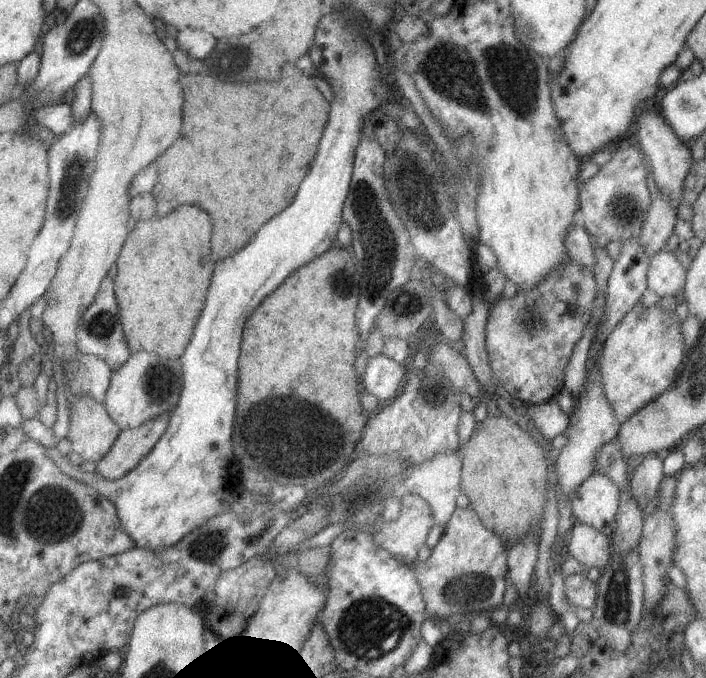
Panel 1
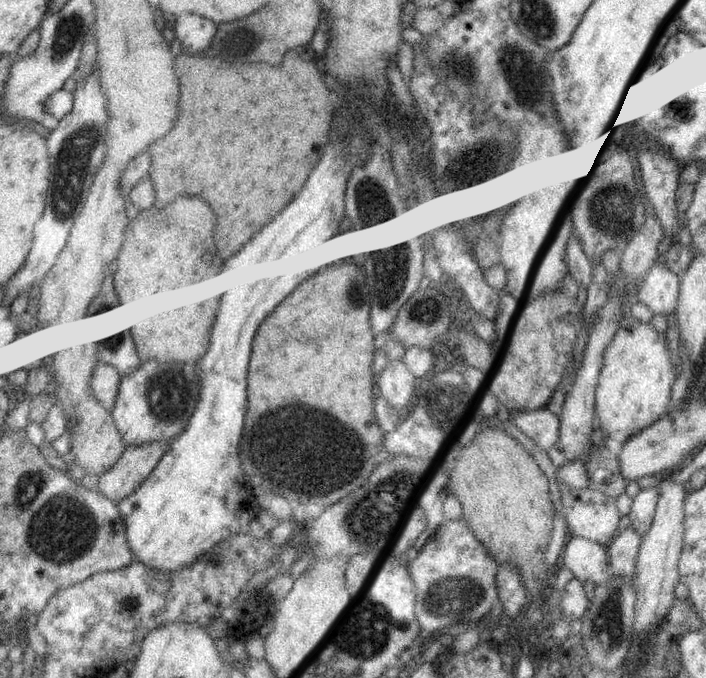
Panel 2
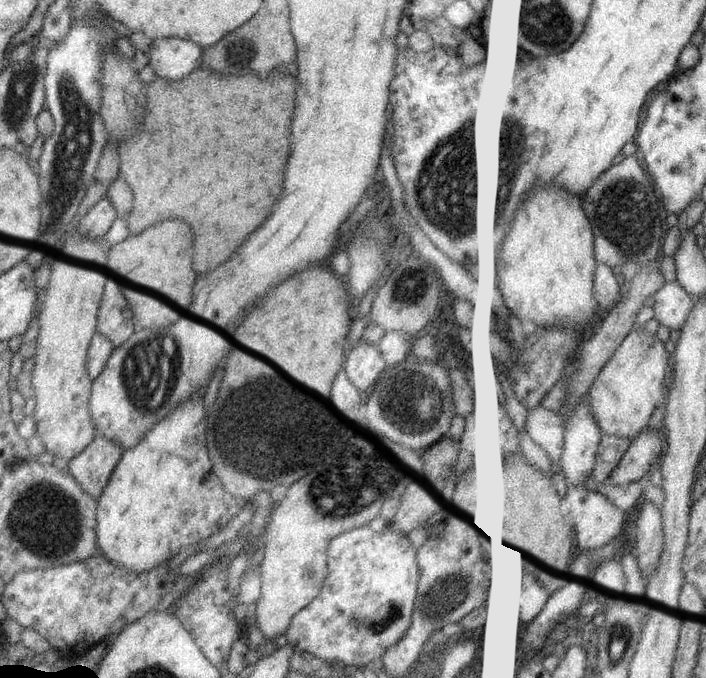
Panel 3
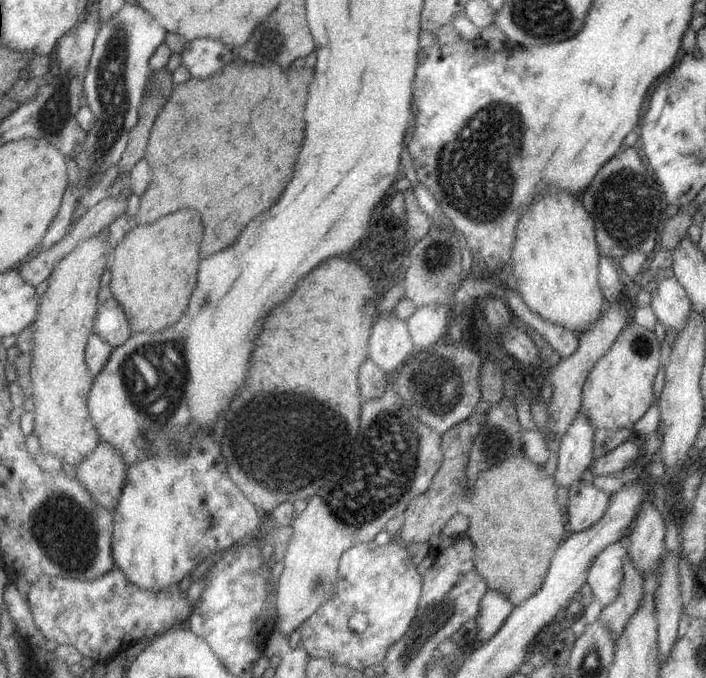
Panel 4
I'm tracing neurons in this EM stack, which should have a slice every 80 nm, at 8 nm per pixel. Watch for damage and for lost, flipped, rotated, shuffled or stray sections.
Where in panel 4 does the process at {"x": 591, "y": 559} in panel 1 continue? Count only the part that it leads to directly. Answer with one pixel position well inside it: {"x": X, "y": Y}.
{"x": 605, "y": 579}

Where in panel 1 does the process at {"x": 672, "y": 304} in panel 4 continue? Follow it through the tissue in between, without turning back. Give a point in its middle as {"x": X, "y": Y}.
{"x": 665, "y": 276}

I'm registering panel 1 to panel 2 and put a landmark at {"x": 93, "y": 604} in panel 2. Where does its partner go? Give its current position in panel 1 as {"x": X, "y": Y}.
{"x": 83, "y": 591}

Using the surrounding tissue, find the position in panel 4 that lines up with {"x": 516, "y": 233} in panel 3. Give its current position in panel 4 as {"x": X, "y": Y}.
{"x": 522, "y": 216}

